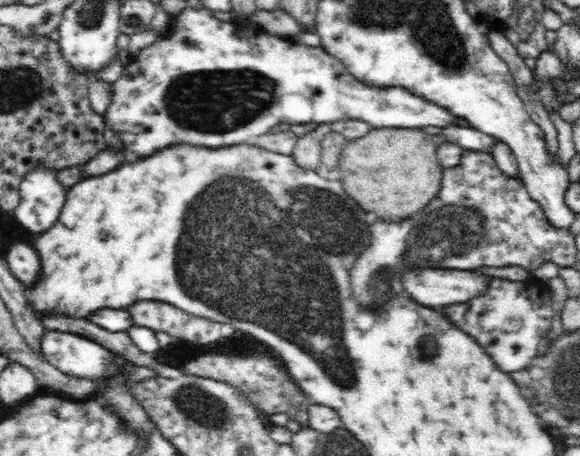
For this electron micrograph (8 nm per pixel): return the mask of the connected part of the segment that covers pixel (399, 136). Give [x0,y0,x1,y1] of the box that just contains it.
[334,129,444,221]

